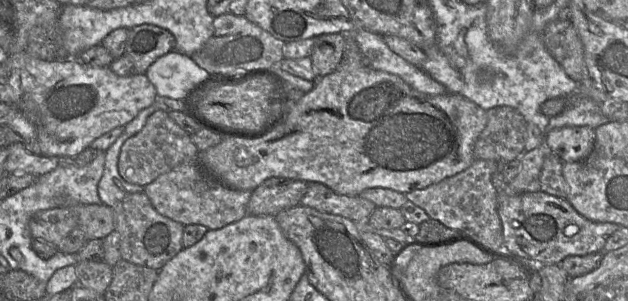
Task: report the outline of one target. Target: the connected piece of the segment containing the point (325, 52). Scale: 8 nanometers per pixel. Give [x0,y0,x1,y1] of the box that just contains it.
[311,33,346,78]

